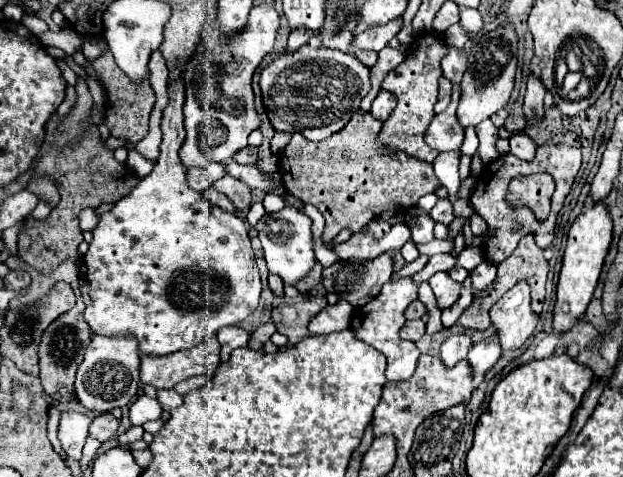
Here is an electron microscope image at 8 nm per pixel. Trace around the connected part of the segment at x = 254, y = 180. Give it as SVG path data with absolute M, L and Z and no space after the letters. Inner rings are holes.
M229 161L229 163L227 163L227 173L229 173L229 175L235 175L237 179L241 179L241 181L245 181L245 183L249 183L251 189L261 189L264 193L269 193L271 187L275 187L275 185L283 185L280 173L274 173L274 181L267 181L267 179L257 171L257 167L253 167L253 165L239 165L239 163L235 163L235 161Z

